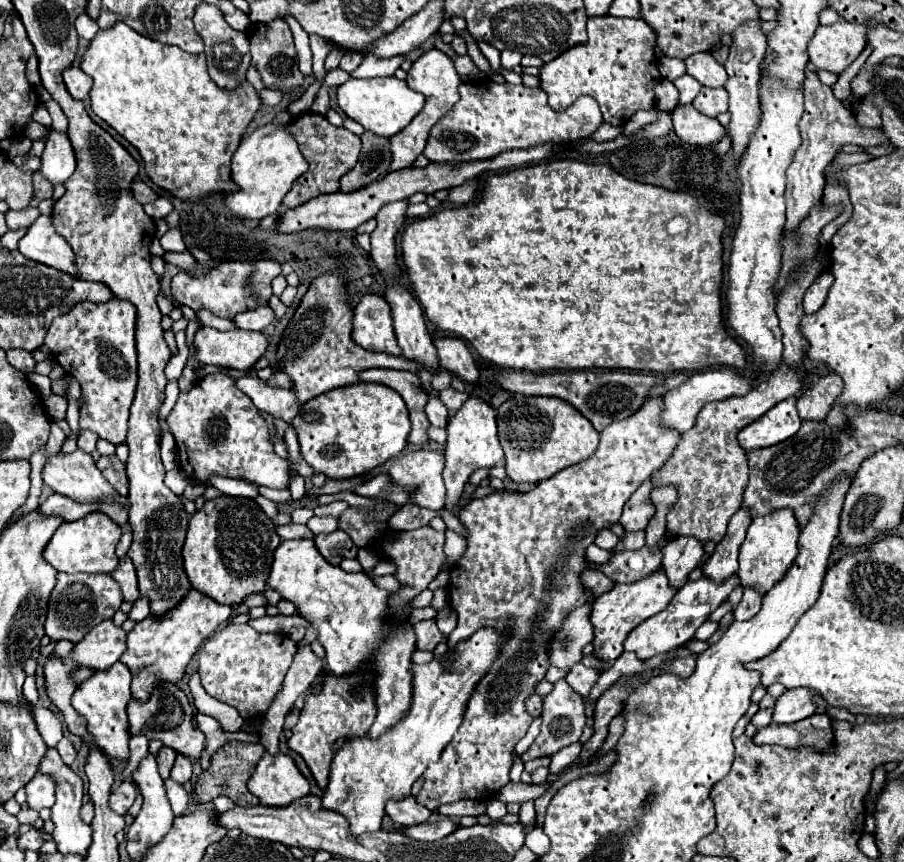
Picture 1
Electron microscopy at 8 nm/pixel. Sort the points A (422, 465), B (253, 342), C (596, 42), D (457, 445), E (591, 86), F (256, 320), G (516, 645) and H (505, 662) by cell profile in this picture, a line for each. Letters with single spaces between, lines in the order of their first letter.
A
B
C E
D
F
G H

